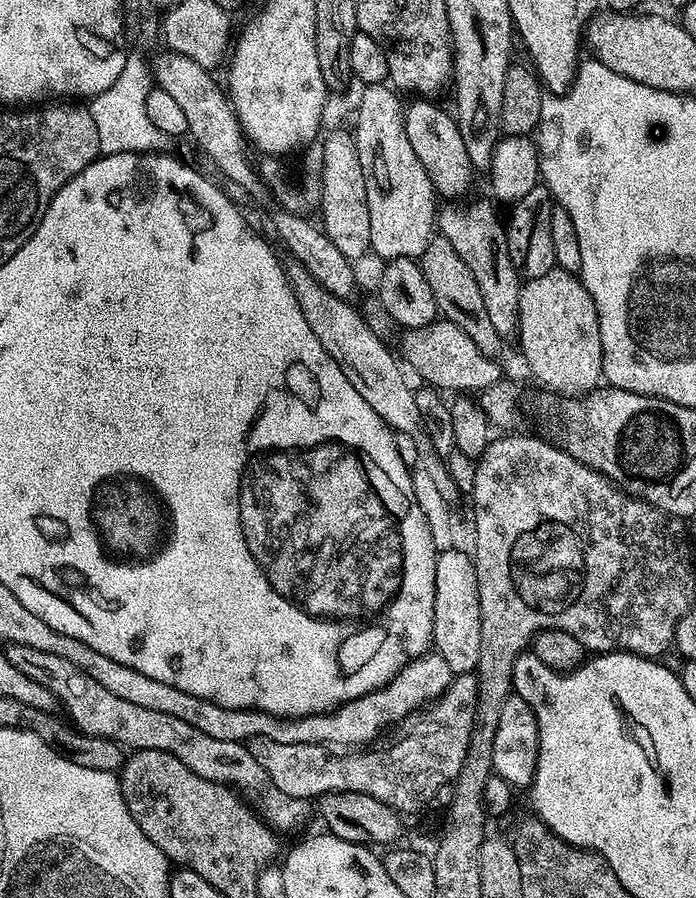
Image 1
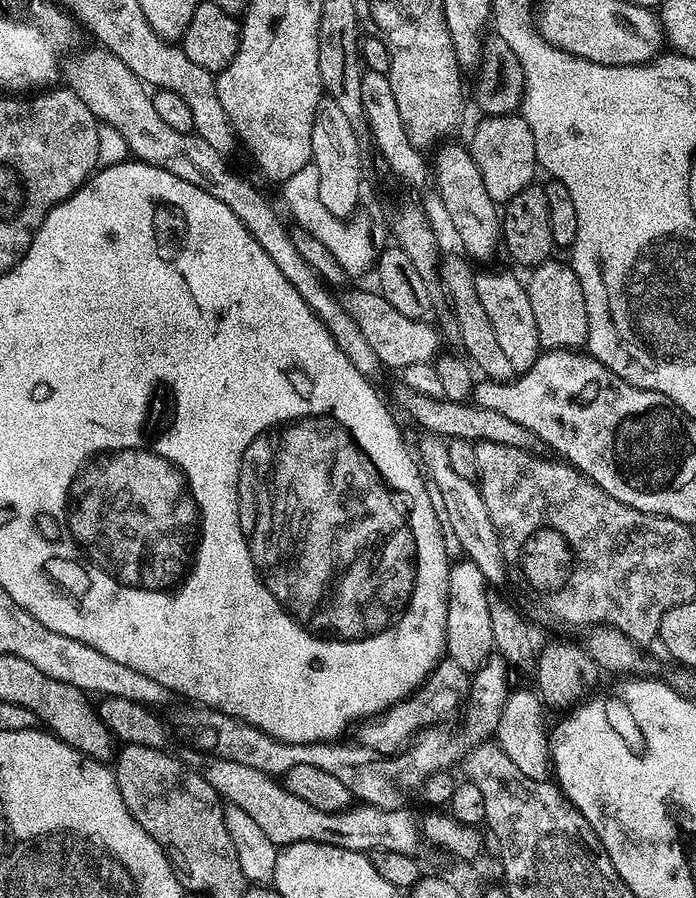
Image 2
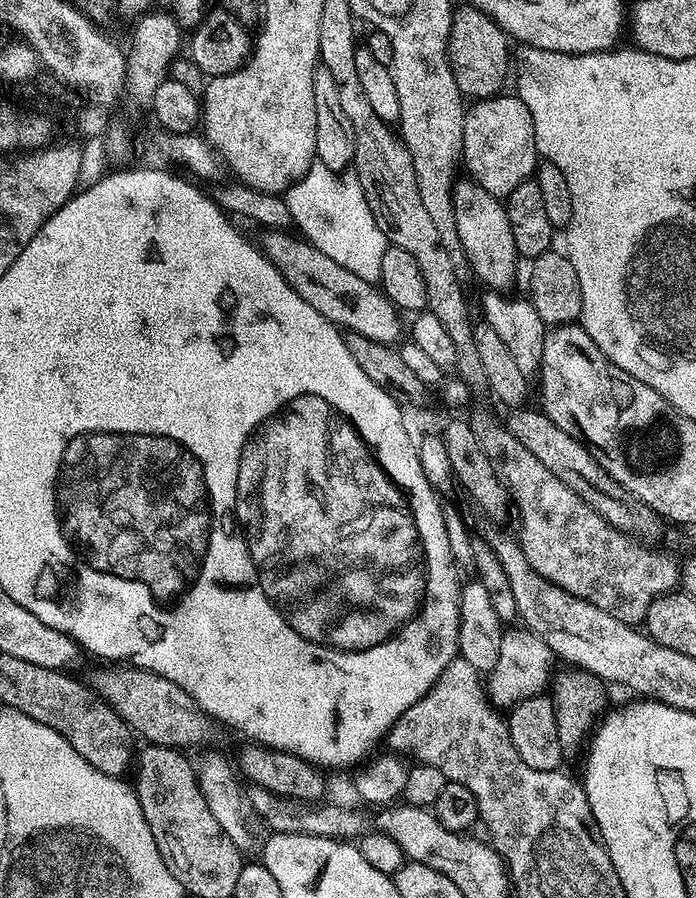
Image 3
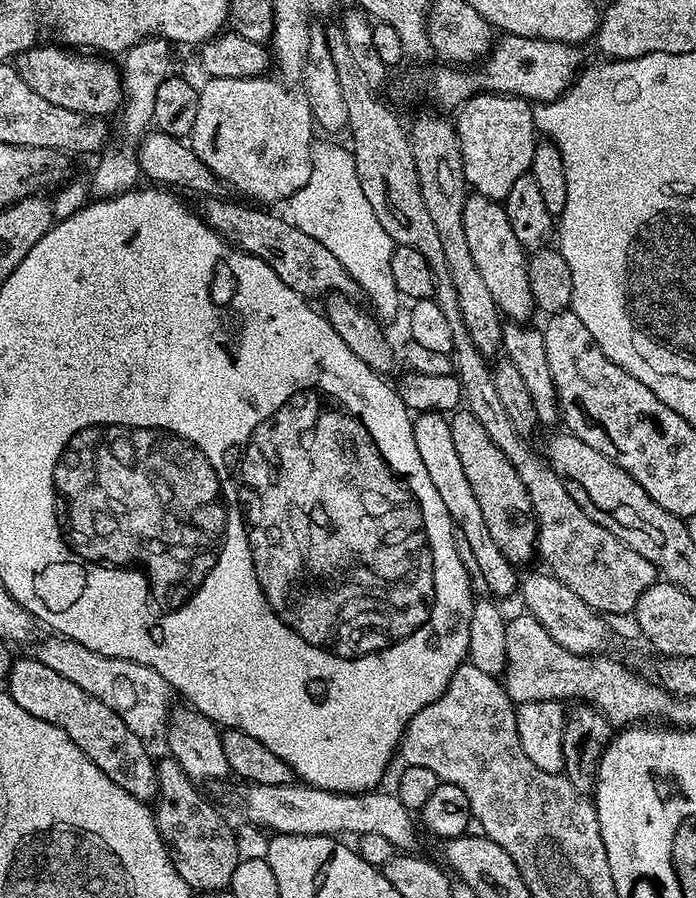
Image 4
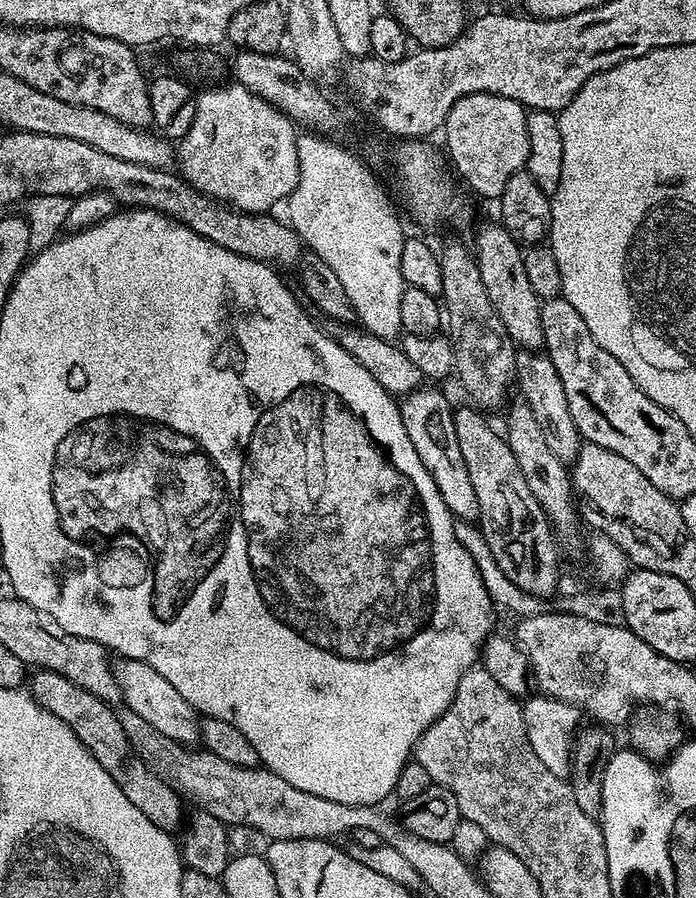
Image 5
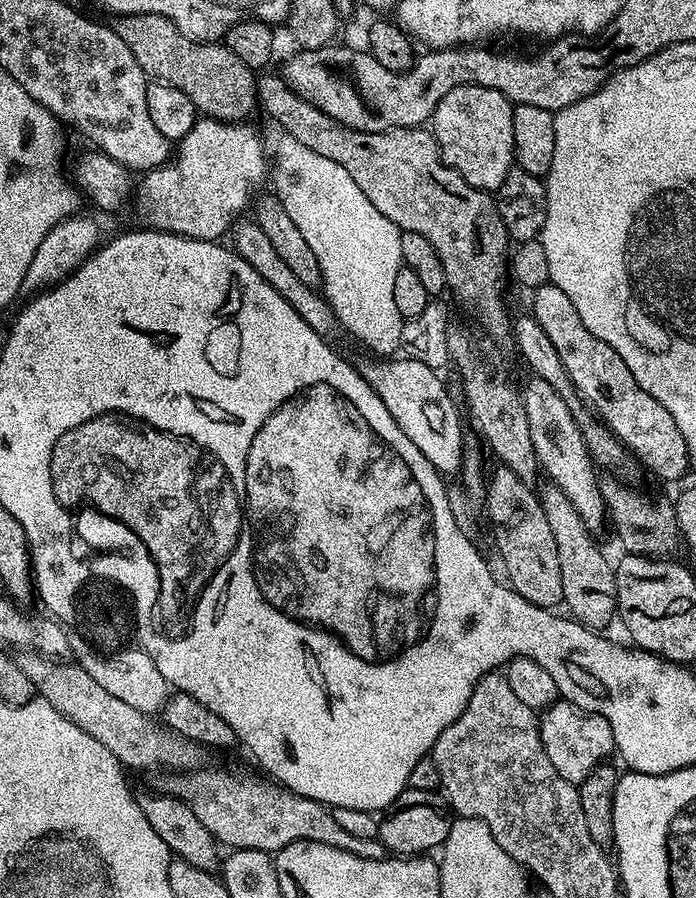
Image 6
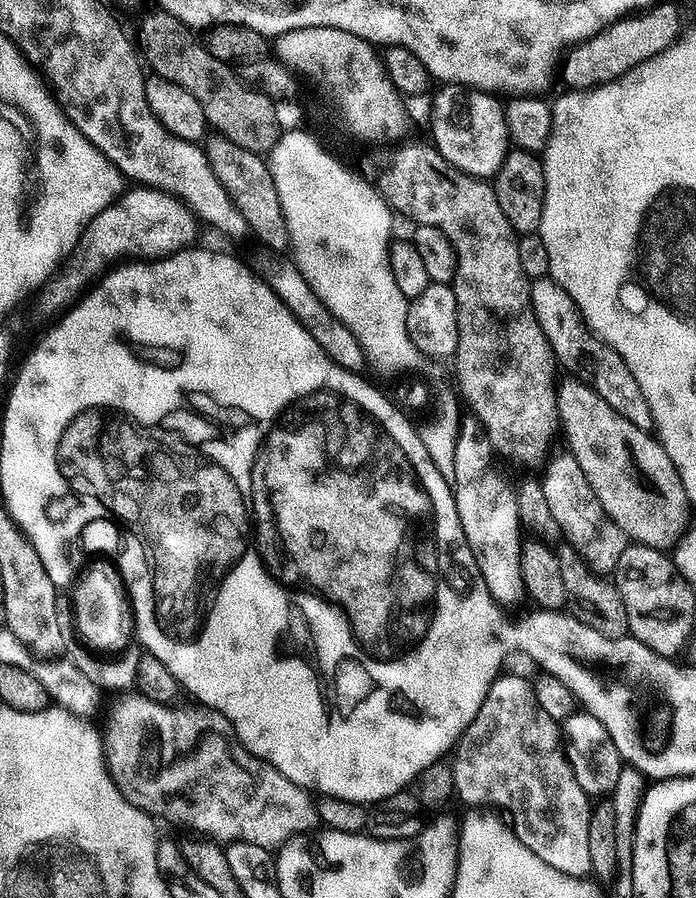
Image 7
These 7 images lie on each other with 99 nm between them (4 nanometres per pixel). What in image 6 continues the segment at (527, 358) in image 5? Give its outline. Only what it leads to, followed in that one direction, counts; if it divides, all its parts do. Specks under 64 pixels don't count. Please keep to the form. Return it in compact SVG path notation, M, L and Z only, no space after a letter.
M534 375L527 377L524 388L522 384L522 399L526 410L526 422L530 426L530 442L534 442L534 454L537 465L542 469L551 483L556 484L574 502L574 510L578 510L578 518L586 524L589 532L599 533L600 527L605 527L606 513L604 511L604 499L600 493L600 480L596 476L592 456L586 450L586 442L582 438L582 432L572 417L572 411L550 386L550 382L544 382L542 378Z

